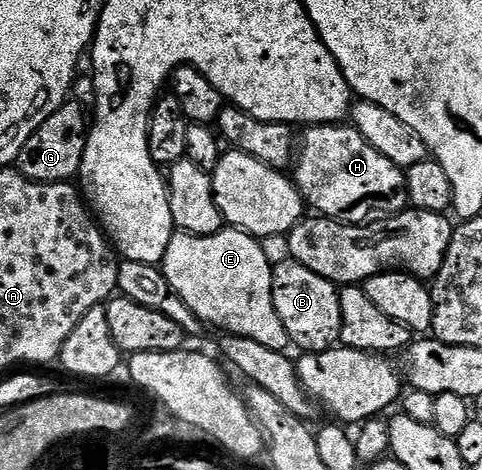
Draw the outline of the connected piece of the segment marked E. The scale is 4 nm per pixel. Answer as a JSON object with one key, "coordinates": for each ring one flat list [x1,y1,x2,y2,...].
{"coordinates":[[224,229,216,235,189,235,176,233,169,241,169,249,165,253,161,270,169,285,189,305,192,313,199,318,200,324,220,327,220,332,229,335,249,337,253,341,265,345,265,349,286,352,289,340,285,333,285,325,281,325,281,317,277,317,277,309,273,309,273,293,271,292,271,262,265,257,262,242,256,236,238,229]]}

